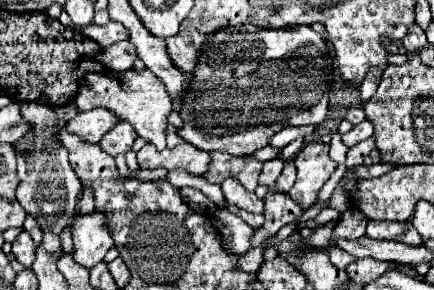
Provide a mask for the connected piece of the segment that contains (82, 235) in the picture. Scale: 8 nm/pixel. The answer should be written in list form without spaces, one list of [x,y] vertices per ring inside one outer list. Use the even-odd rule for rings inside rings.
[[[92,212],[86,216],[78,214],[72,226],[72,236],[72,258],[84,268],[92,268],[102,262],[106,252],[114,246],[110,232],[104,228],[104,216],[100,216],[100,212]]]

